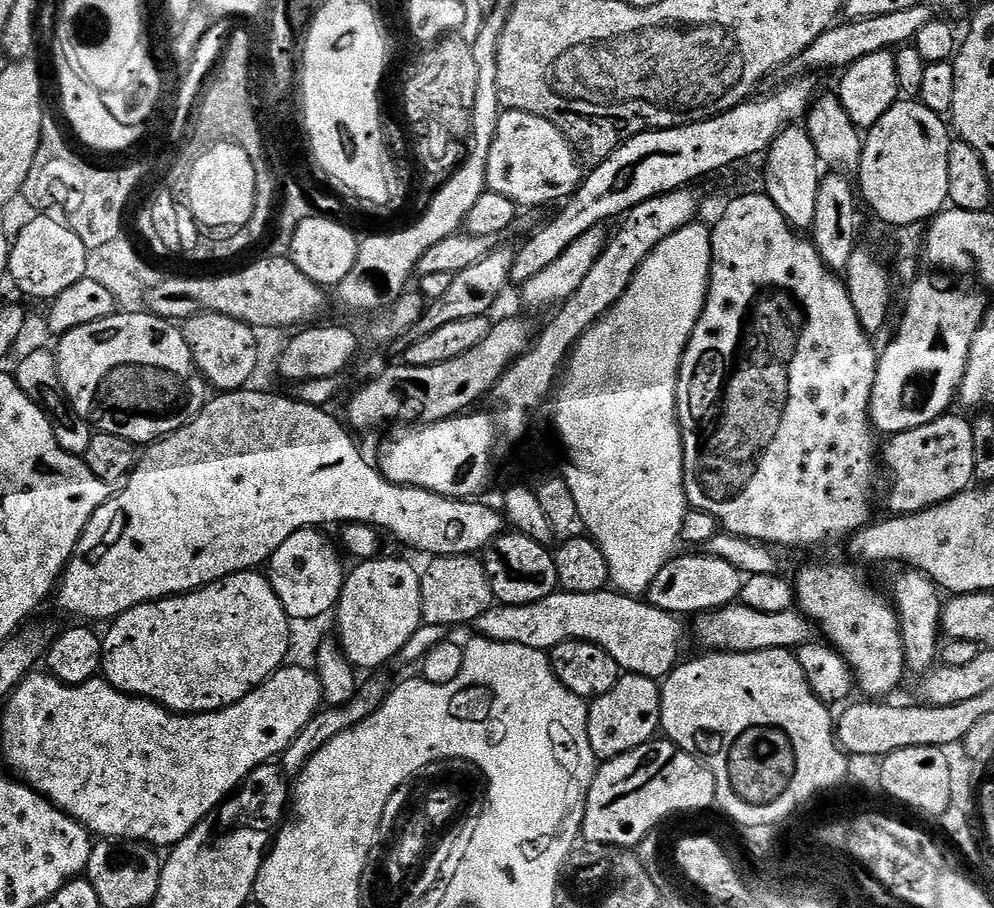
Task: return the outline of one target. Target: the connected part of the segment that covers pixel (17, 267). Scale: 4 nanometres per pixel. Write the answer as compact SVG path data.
M40 214L13 241L11 260L8 263L9 277L22 293L45 302L53 300L62 291L74 286L75 282L87 277L89 253L87 241L84 241L72 228L63 221L58 222L50 217L50 214Z

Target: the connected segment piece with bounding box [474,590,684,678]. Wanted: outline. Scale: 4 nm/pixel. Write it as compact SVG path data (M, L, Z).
M557 590L529 604L497 603L478 617L474 628L483 639L530 646L530 650L539 652L548 652L567 640L585 640L602 646L625 673L664 678L682 660L680 643L684 640L684 628L679 622L675 615L623 592L574 594Z

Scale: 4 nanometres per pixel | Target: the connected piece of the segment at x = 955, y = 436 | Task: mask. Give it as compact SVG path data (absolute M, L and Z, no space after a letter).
M945 414L925 425L893 435L882 448L882 464L892 475L888 508L892 514L909 514L936 507L973 487L975 476L972 420Z

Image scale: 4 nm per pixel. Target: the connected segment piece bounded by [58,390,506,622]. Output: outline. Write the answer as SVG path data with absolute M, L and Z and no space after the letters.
M228 390L223 394L213 395L211 399L209 399L208 403L204 405L204 409L201 410L200 413L197 414L197 416L192 421L190 421L188 424L185 424L182 428L177 428L175 430L169 431L167 433L169 436L166 437L165 440L158 441L157 444L154 445L153 448L145 454L145 456L143 453L143 455L137 459L136 467L128 473L126 479L123 481L122 487L124 487L124 489L122 489L121 492L117 494L117 496L116 493L109 495L108 501L106 501L104 505L98 509L98 511L94 514L94 518L90 518L90 522L86 526L86 530L82 534L82 538L78 542L78 546L74 550L74 554L70 558L68 567L64 569L64 575L61 576L58 581L58 596L60 592L60 608L62 611L69 612L69 614L72 616L81 616L81 618L84 619L81 621L84 622L92 622L88 620L105 620L105 622L111 622L115 620L116 617L121 616L123 612L129 612L131 608L136 608L140 604L146 604L149 600L163 600L170 596L179 596L185 592L194 592L197 588L203 588L204 585L212 584L215 582L215 580L225 580L227 576L232 576L235 574L235 572L247 572L249 570L259 569L261 567L259 564L264 564L267 562L267 560L269 563L269 561L275 557L278 546L282 546L282 542L286 542L286 538L290 538L290 534L301 532L303 528L316 528L317 526L324 526L320 524L340 524L339 526L347 526L350 524L367 524L379 530L381 533L389 532L389 534L392 535L394 539L401 540L401 542L404 543L406 547L413 548L413 550L416 552L425 552L425 557L428 558L435 558L437 556L471 556L473 554L483 553L484 549L487 548L488 545L491 544L497 536L501 535L501 533L505 531L505 517L501 515L497 509L496 513L495 510L492 509L488 504L476 504L480 502L477 502L472 498L443 496L442 494L431 492L425 488L410 488L403 484L390 483L390 481L388 481L388 479L386 479L382 473L380 473L379 467L377 467L375 463L368 464L367 458L364 457L362 453L360 453L360 448L358 445L356 445L355 440L357 437L353 435L353 433L349 431L349 429L345 427L343 423L340 425L339 422L336 421L330 413L328 413L328 410L325 410L324 408L315 408L309 404L303 404L301 400L295 399L291 395L288 395L289 397L275 396L275 394L272 392L248 391L252 390Z

